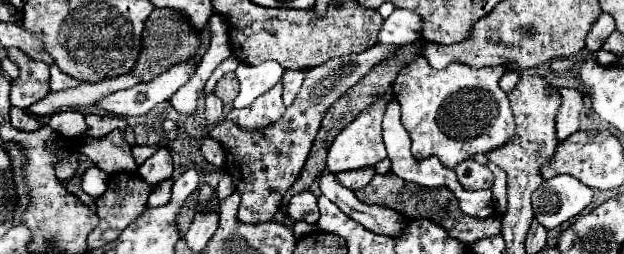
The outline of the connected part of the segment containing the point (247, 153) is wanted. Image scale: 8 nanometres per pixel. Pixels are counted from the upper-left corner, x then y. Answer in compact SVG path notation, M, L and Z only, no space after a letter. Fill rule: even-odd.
M374 45L372 49L358 53L358 55L344 55L338 59L330 59L324 65L312 67L306 73L306 79L298 91L294 103L286 109L284 117L272 123L266 129L258 131L244 131L230 121L220 121L210 135L222 143L226 149L226 171L230 173L236 191L240 193L240 209L238 221L242 223L264 223L272 221L280 209L280 201L284 193L292 187L296 177L300 175L306 157L312 149L314 137L322 125L324 115L328 109L346 95L372 67L390 59L398 53L396 45Z

